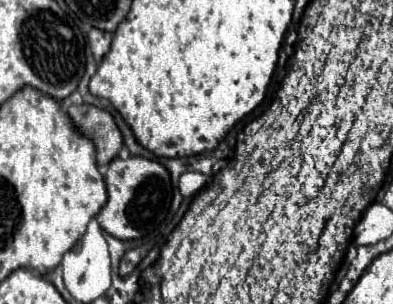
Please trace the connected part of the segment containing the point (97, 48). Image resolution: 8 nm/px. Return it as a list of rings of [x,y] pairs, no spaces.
[[[91,29],[89,31],[89,43],[91,43],[91,51],[95,55],[95,61],[99,63],[101,57],[109,51],[111,33],[109,31],[101,31],[101,29]]]

